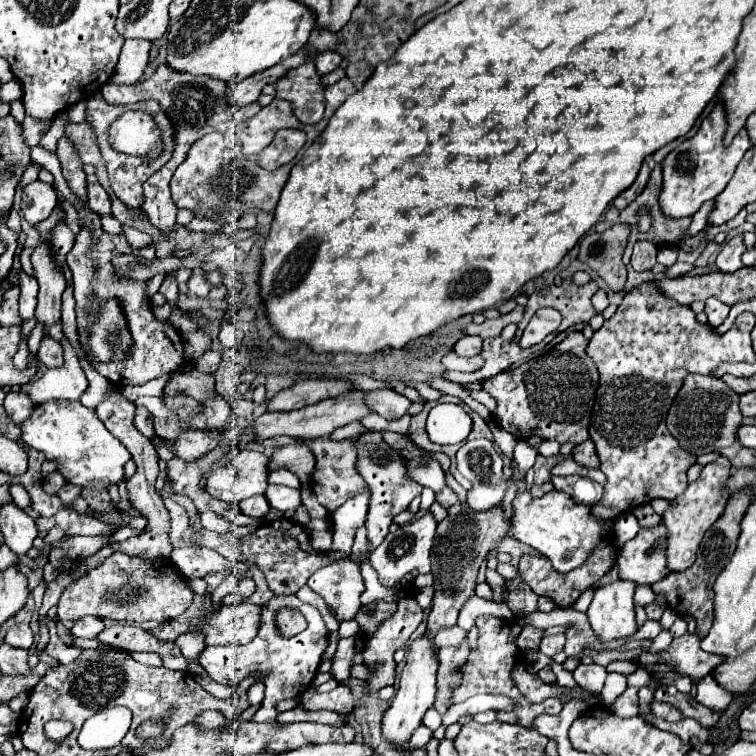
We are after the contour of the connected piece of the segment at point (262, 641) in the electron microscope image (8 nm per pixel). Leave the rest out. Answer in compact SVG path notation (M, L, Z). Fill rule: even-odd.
M274 596L270 602L266 602L262 606L260 630L250 644L246 644L246 646L228 644L228 646L204 648L200 654L200 664L214 682L228 684L228 686L238 686L252 672L262 672L264 686L266 686L266 702L262 704L260 712L254 714L254 720L268 724L268 722L276 722L276 716L278 716L278 712L274 708L276 702L280 702L284 698L296 698L296 696L300 696L302 688L308 688L312 684L326 648L328 648L328 630L326 630L326 624L324 624L320 612L314 606L300 602L296 596ZM284 606L298 608L304 614L304 618L308 620L308 628L304 632L296 634L294 638L282 638L276 628L276 622L274 622L276 610L280 610Z

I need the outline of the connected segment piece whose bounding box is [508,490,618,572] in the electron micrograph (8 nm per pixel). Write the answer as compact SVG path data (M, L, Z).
M552 490L542 498L534 498L530 492L520 492L512 500L512 528L508 536L520 540L522 544L528 544L536 552L550 558L552 566L558 572L570 572L588 560L590 552L604 538L604 534L614 528L616 520L618 518L600 524L600 520L592 516L588 506L574 502L568 494L558 490Z

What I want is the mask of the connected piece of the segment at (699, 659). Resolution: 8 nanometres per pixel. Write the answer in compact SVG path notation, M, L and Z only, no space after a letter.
M688 632L680 638L674 638L666 652L662 654L646 652L640 656L640 660L646 664L668 664L674 668L674 672L678 672L680 676L688 676L696 684L718 664L722 664L720 656L704 652L700 648L700 638Z

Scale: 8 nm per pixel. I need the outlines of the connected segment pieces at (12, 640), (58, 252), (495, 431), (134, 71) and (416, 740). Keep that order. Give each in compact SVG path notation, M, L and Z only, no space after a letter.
M14 624L8 632L6 632L6 638L4 638L10 646L16 646L16 648L30 648L34 644L34 634L30 630L28 624Z
M64 222L54 228L54 232L52 232L52 250L54 250L54 256L60 264L64 264L66 254L72 250L72 240L74 240L74 236L72 236L70 228Z
M490 422L489 427L492 431L494 441L499 446L502 453L508 452L508 456L512 457L514 448L519 440L514 435L502 430L496 423Z
M126 40L120 62L116 66L116 74L110 78L110 82L116 84L134 84L144 74L144 68L148 64L148 52L150 52L148 40Z
M420 724L420 726L414 730L412 738L410 738L410 746L412 746L412 748L414 748L414 746L424 746L424 744L428 744L430 738L432 738L432 730Z

